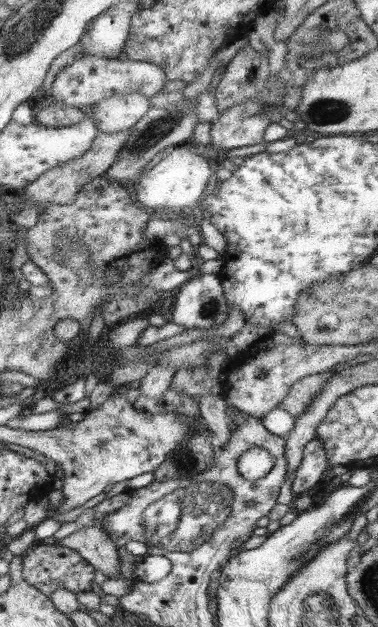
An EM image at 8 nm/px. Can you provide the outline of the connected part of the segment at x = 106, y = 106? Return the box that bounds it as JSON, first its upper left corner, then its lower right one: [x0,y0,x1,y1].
[90,92,150,133]

